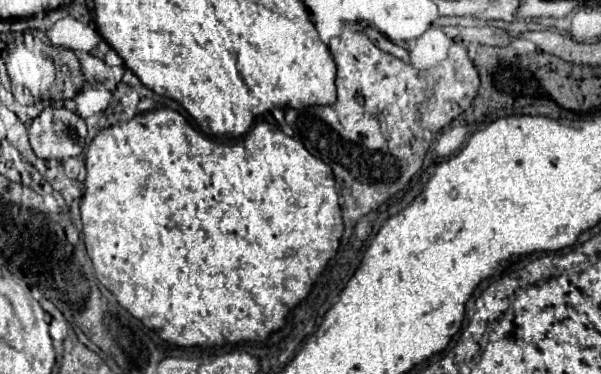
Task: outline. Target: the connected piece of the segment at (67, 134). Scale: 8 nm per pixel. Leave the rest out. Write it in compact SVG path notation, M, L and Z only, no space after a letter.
M46 108L40 112L40 116L36 116L30 124L28 124L28 140L30 140L30 148L32 152L42 158L42 160L66 160L72 156L80 154L80 142L78 142L78 132L74 128L74 124L70 122L70 118L78 118L76 112L62 108Z

